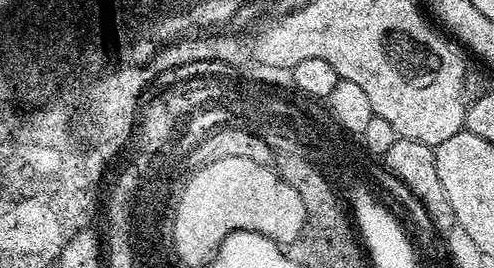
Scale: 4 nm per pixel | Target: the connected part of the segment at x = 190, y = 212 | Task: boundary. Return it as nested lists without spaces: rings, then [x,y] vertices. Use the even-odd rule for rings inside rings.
[[[220,159],[217,163],[208,163],[197,172],[184,191],[181,200],[182,208],[176,214],[176,236],[182,237],[182,249],[214,243],[214,237],[227,237],[240,231],[259,233],[272,239],[277,245],[290,247],[302,236],[302,229],[306,226],[304,203],[300,203],[300,195],[284,183],[274,169],[264,167],[260,163],[252,163],[248,159]]]

